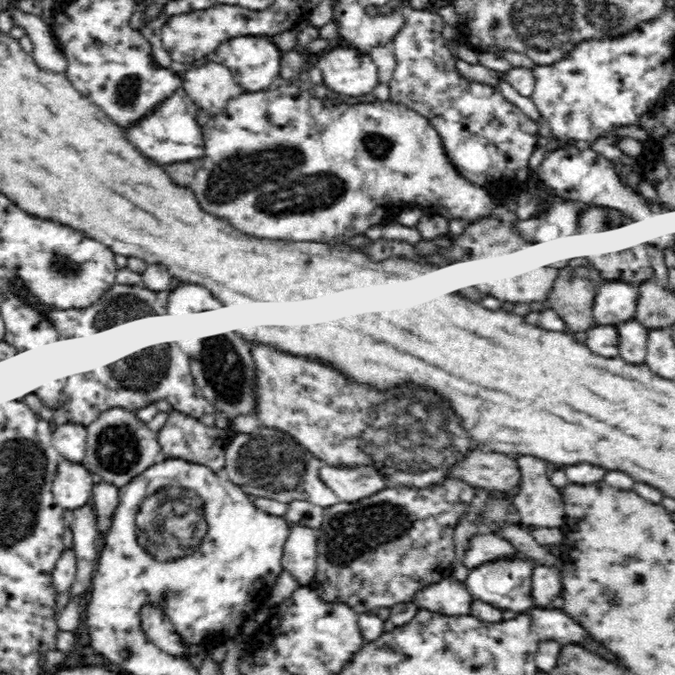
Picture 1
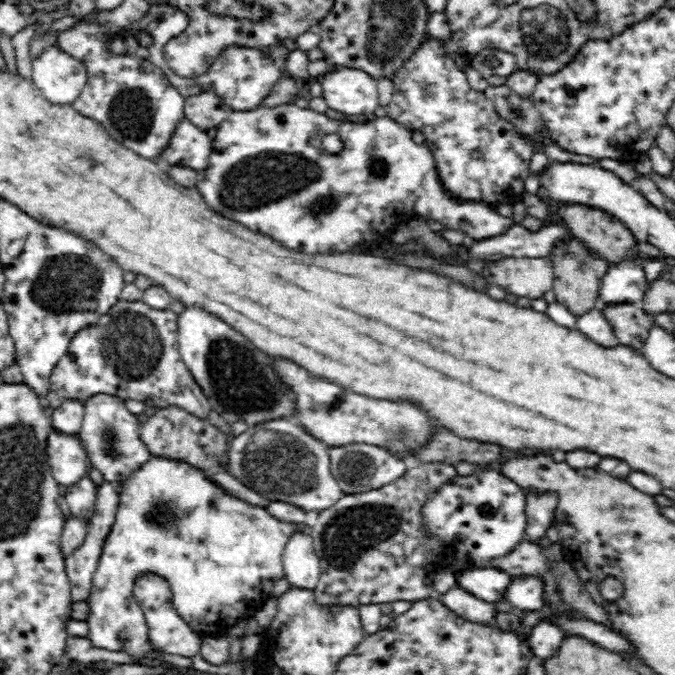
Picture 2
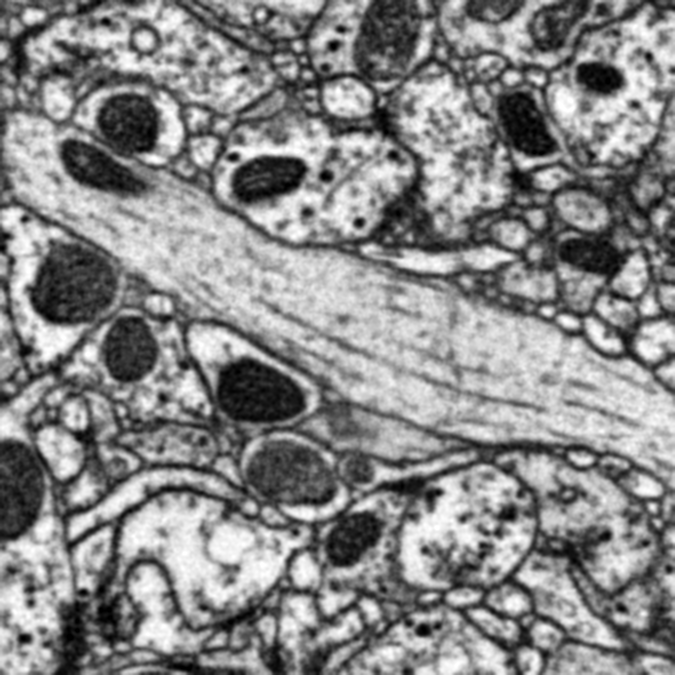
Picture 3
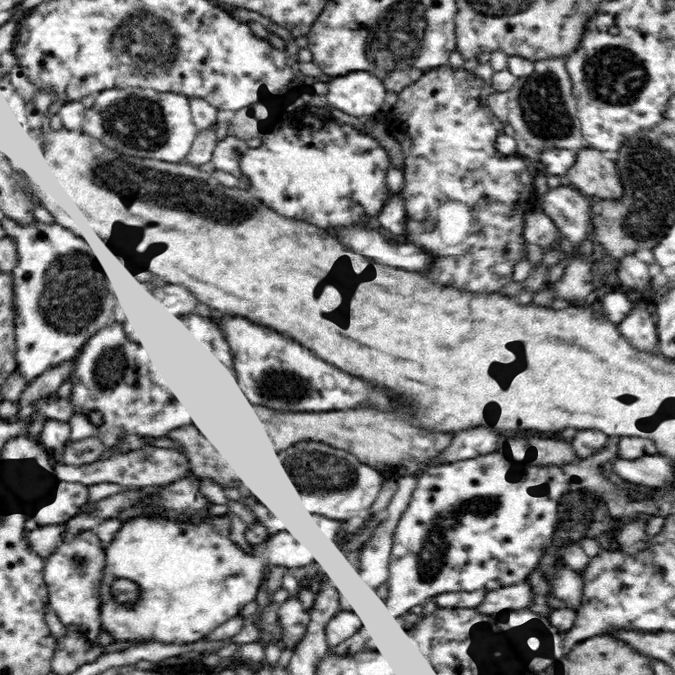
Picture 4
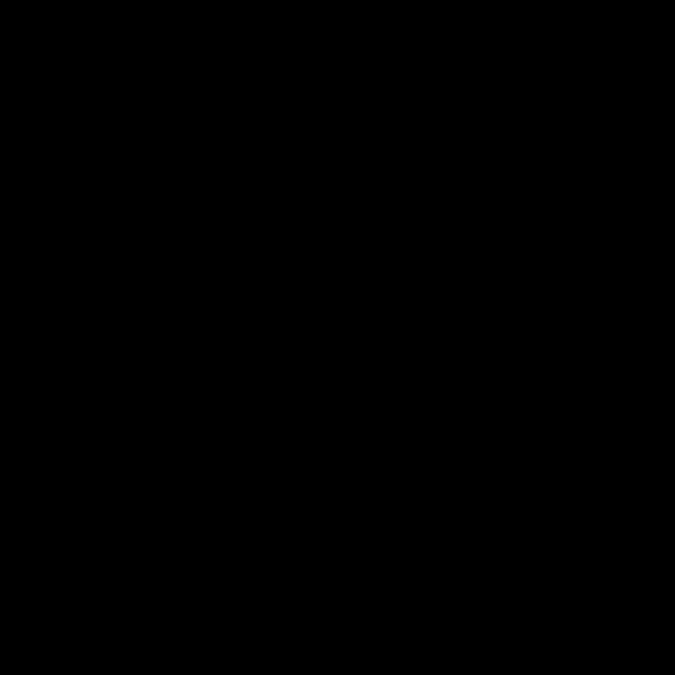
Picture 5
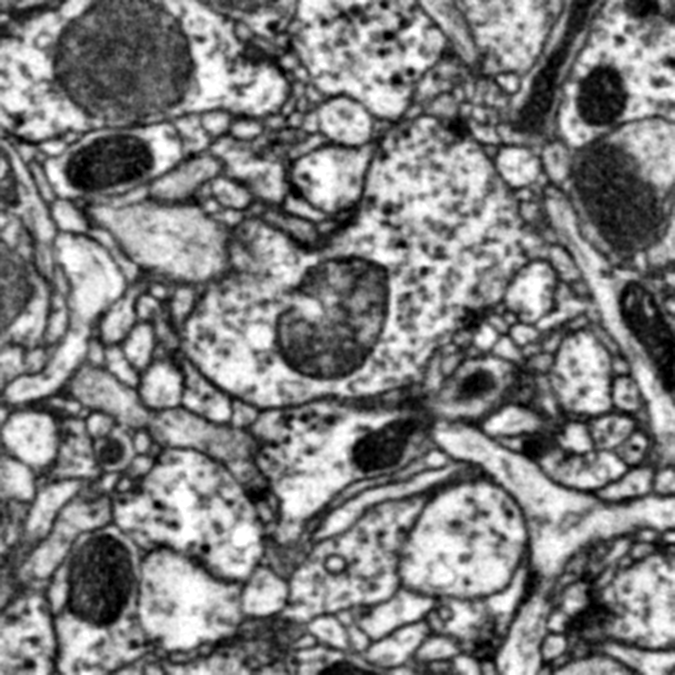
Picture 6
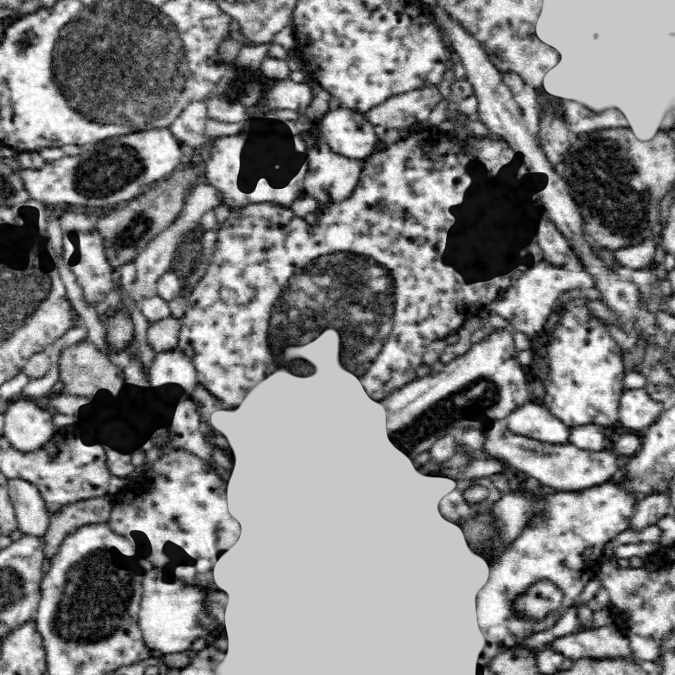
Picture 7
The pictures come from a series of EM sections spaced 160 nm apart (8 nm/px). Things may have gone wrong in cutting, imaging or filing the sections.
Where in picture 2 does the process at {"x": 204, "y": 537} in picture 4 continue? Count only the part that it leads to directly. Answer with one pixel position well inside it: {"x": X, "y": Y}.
{"x": 247, "y": 543}

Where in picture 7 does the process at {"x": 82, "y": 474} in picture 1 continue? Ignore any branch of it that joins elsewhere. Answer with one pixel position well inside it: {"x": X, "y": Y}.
{"x": 28, "y": 427}

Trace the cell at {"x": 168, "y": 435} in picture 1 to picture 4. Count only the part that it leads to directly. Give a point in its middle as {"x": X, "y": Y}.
{"x": 150, "y": 467}

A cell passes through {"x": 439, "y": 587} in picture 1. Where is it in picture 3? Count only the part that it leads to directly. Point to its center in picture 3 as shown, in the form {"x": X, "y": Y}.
{"x": 507, "y": 630}

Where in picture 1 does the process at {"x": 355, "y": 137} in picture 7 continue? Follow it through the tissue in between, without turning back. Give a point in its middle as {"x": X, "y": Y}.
{"x": 349, "y": 72}

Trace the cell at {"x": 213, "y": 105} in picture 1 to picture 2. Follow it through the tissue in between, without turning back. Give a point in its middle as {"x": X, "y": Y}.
{"x": 207, "y": 110}

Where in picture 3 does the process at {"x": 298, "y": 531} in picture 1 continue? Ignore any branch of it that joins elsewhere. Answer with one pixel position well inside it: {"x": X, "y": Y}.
{"x": 305, "y": 571}

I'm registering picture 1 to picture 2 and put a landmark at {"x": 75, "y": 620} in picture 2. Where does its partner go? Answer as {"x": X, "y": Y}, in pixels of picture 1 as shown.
{"x": 80, "y": 637}

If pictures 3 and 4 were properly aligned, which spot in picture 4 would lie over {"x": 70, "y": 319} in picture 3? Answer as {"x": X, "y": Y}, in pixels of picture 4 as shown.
{"x": 60, "y": 327}

